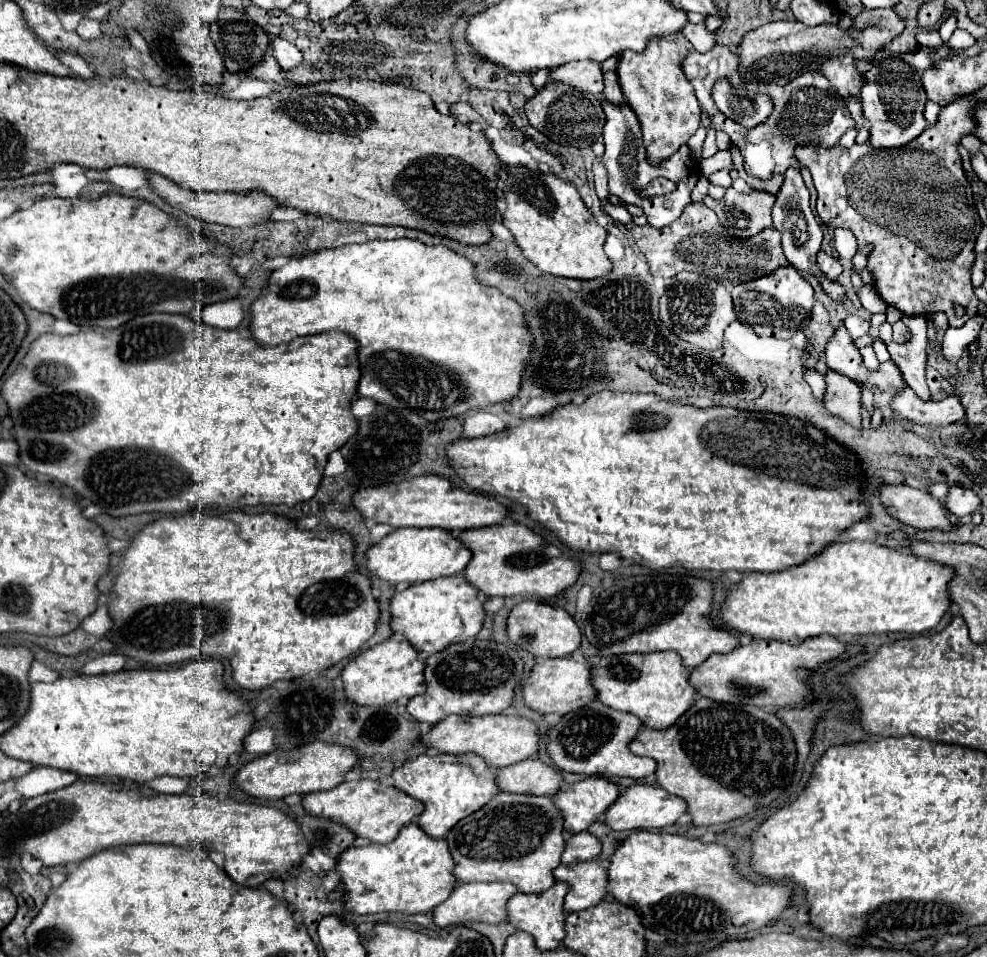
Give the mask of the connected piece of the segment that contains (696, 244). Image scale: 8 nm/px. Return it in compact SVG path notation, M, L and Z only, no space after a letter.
M696 202L684 208L682 216L656 230L652 226L636 226L630 222L628 230L632 232L638 248L644 250L656 250L656 254L644 254L650 264L650 272L654 276L662 278L672 278L682 270L688 272L698 272L714 278L716 282L728 286L728 290L740 282L748 282L752 278L760 278L764 274L770 274L772 270L778 270L780 266L788 266L788 260L784 258L784 252L780 248L780 234L774 228L762 230L760 234L748 238L748 240L738 240L728 236L714 210L710 210L704 202Z

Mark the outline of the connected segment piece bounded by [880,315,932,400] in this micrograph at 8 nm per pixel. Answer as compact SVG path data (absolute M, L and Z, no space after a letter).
M904 315L903 323L912 332L910 342L906 344L896 344L892 342L892 330L890 324L886 322L880 330L880 336L884 340L884 344L888 346L890 358L896 362L896 366L900 368L904 380L908 382L908 386L922 398L922 400L932 400L930 388L926 384L926 318L924 316L908 316Z

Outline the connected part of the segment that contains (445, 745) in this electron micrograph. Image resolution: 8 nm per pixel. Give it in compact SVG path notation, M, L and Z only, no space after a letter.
M514 714L488 716L448 716L438 722L428 734L420 736L420 744L440 754L468 754L474 752L492 768L502 768L526 760L538 752L538 728L532 720Z

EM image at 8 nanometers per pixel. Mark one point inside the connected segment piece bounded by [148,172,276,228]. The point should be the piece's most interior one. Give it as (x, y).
(238, 210)

